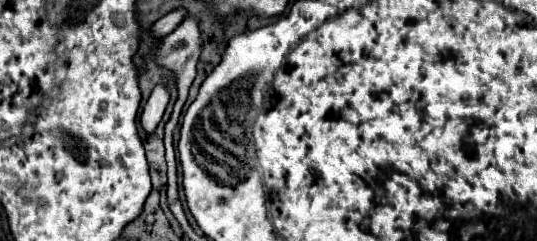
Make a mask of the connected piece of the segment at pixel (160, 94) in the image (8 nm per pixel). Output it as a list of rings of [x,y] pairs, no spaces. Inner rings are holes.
[[[162,85],[154,87],[154,91],[152,91],[144,111],[142,111],[142,117],[140,117],[140,123],[148,135],[154,135],[154,131],[156,131],[156,127],[164,115],[166,103],[168,103],[168,91]]]

